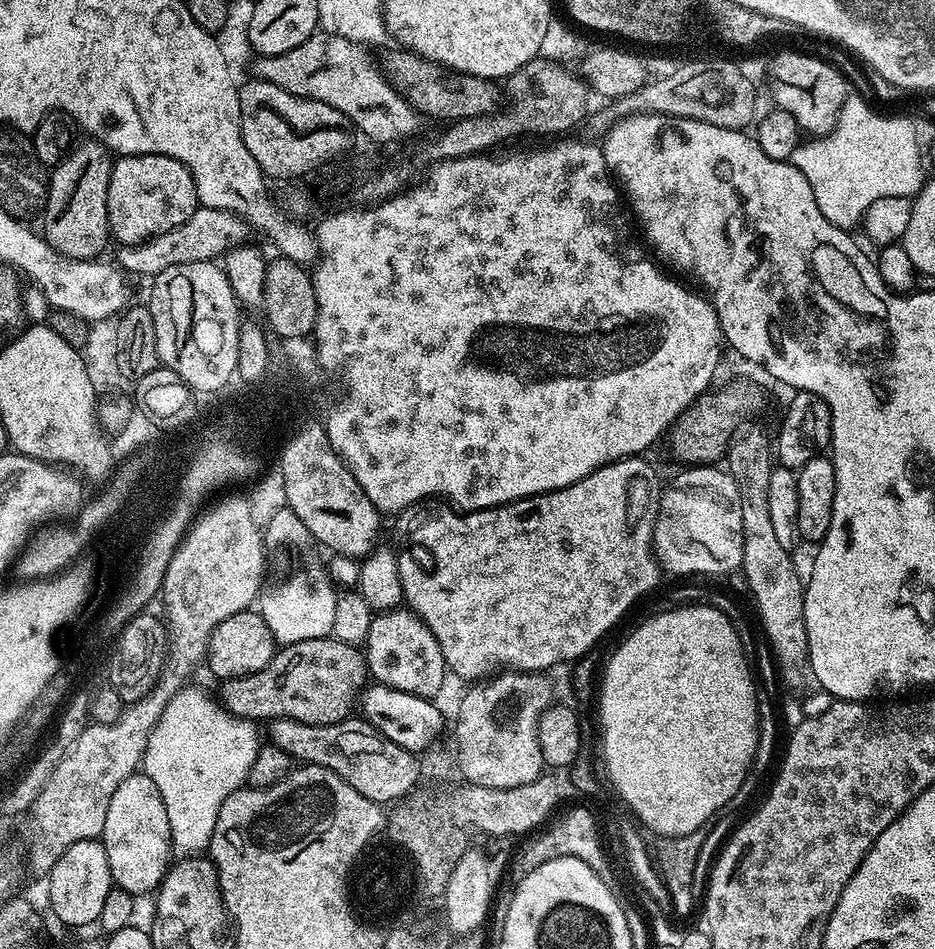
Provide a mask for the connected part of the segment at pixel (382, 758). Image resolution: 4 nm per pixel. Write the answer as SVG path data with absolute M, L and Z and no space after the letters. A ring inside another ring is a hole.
M347 718L332 725L307 725L306 722L274 719L270 724L272 727L270 740L282 750L286 750L286 754L290 754L293 761L299 762L301 765L317 764L338 774L338 778L342 778L347 784L354 786L354 790L358 790L358 794L370 798L376 804L384 806L389 802L401 800L421 783L422 772L420 776L420 764L416 761L419 760L417 753L406 751L402 746L398 746L398 742L390 742L390 738L386 738L367 720L354 719Z

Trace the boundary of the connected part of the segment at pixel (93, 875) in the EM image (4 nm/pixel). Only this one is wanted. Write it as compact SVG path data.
M82 839L74 843L47 875L48 898L57 920L72 928L95 925L101 916L103 903L114 886L103 841Z

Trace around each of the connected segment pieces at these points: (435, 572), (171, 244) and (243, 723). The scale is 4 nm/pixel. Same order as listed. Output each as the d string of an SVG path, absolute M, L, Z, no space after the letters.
M630 456L626 460L615 460L613 464L607 464L597 470L597 472L591 472L586 478L582 478L578 482L574 482L570 486L565 488L559 488L553 492L543 492L537 496L527 496L521 500L513 500L511 504L503 504L497 508L481 508L479 510L468 510L461 514L459 511L451 510L452 512L436 512L429 520L424 520L428 516L428 512L424 509L424 506L417 507L415 509L416 516L411 516L411 511L405 510L399 513L398 519L400 520L396 524L396 536L401 540L400 550L395 553L396 562L398 566L398 577L401 578L401 590L403 592L403 603L407 605L411 611L415 612L419 616L420 620L431 630L434 634L434 638L438 638L438 646L442 646L442 658L446 665L447 671L452 672L456 676L461 676L462 679L468 680L467 682L480 682L485 678L491 677L493 674L499 673L501 670L515 670L517 672L527 672L529 674L543 673L543 668L552 668L555 664L564 664L567 662L575 662L580 659L581 656L585 656L593 651L596 643L623 618L628 612L628 607L631 606L635 600L640 600L652 587L656 584L656 579L662 576L661 569L657 565L657 560L653 556L652 549L652 531L655 528L656 516L659 514L660 495L662 491L662 480L656 477L656 472L650 465L644 461L644 458L640 456Z
M197 207L190 218L182 226L174 230L166 230L166 234L158 234L153 240L147 240L144 244L124 246L119 249L119 265L127 272L137 272L140 276L155 278L162 270L170 266L182 266L186 262L198 262L199 260L215 261L223 257L230 248L239 248L245 243L244 235L250 232L245 217L234 212L228 212L224 208Z
M185 686L162 710L158 722L148 735L142 757L142 772L158 786L158 794L162 794L162 802L166 806L166 818L170 822L170 838L172 847L180 854L200 854L207 849L210 838L214 834L214 822L218 822L218 810L222 810L222 802L230 798L238 789L245 787L250 766L254 766L254 758L262 743L260 732L253 721L236 716L229 712L214 695L207 696L200 688Z

